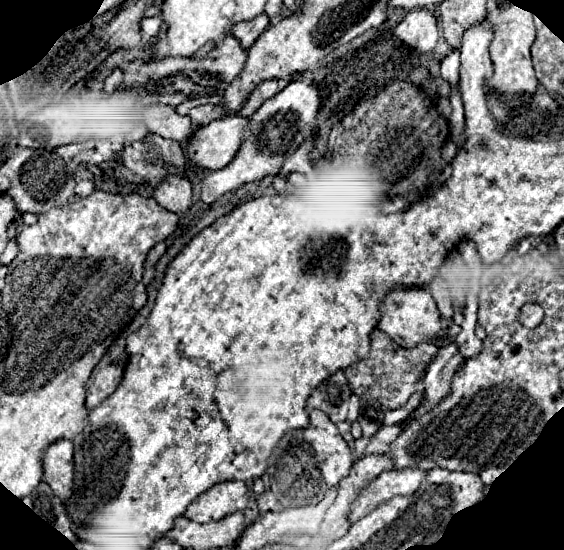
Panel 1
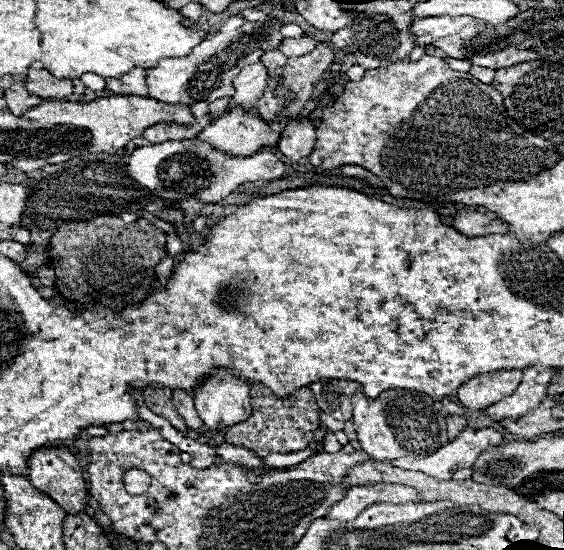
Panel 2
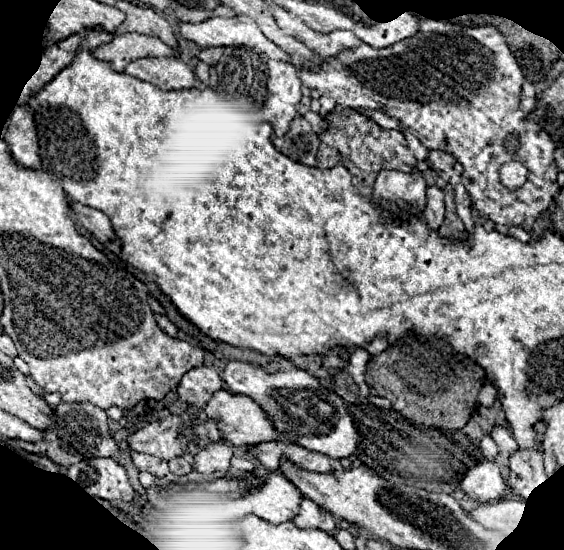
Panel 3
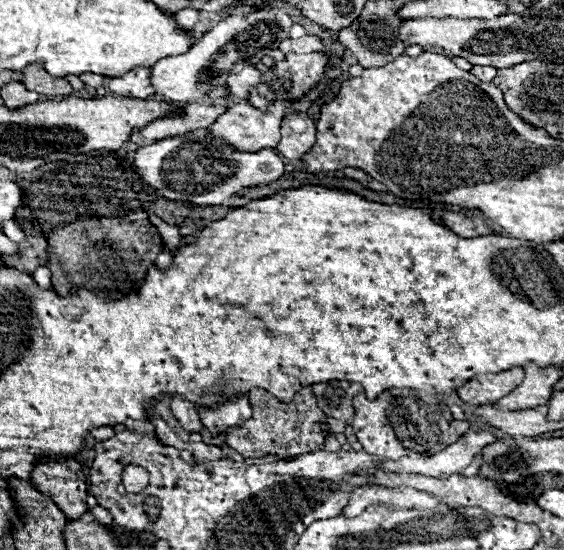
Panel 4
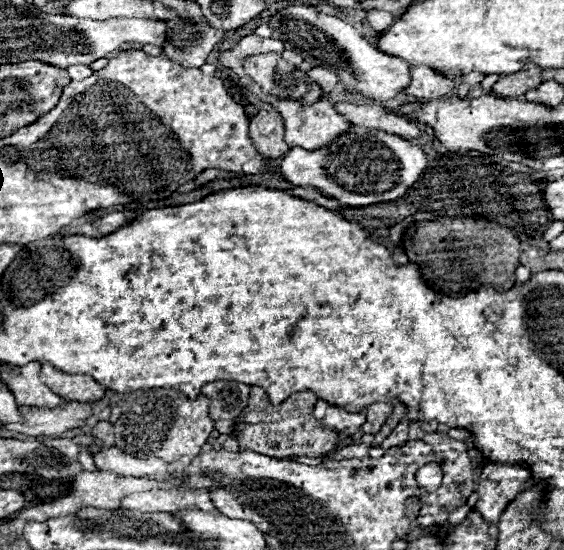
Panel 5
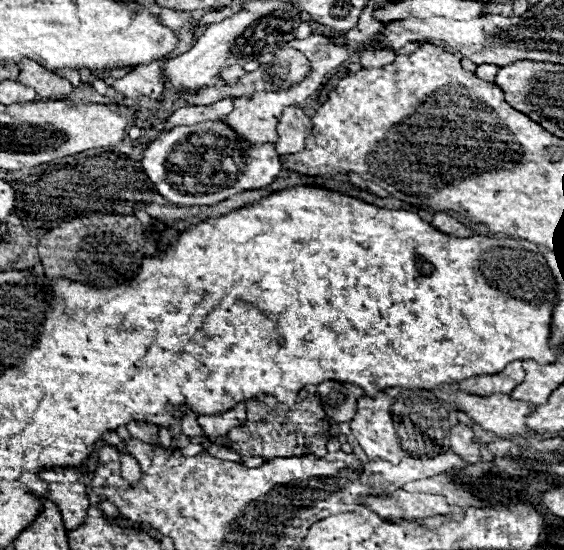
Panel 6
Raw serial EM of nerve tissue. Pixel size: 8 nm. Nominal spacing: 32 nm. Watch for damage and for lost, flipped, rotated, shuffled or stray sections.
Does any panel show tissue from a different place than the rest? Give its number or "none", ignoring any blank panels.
none

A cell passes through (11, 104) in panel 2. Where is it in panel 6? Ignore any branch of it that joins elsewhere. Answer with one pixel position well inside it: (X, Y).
(10, 92)

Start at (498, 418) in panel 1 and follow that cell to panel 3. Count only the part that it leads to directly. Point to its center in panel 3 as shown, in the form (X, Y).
(456, 89)

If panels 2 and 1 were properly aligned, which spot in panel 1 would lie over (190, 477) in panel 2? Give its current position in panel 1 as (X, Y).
(490, 349)

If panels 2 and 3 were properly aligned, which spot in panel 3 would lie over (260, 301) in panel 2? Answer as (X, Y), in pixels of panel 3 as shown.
(314, 264)

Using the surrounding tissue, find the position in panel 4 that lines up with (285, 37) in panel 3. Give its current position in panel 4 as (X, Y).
(401, 481)

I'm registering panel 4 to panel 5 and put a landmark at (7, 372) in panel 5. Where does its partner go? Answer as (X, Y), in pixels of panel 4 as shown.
(556, 372)

